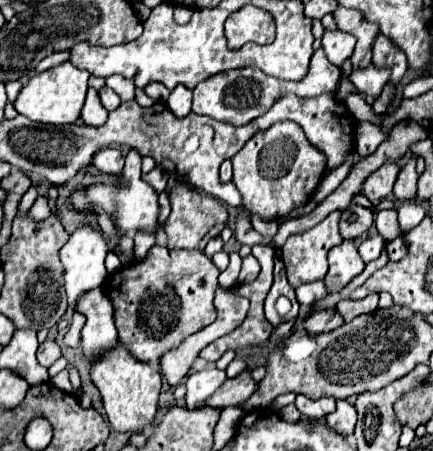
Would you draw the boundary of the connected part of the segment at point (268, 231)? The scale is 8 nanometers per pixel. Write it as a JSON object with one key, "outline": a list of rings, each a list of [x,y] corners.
{"outline":[[[253,215],[251,223],[253,223],[253,229],[255,229],[257,233],[261,233],[261,237],[263,237],[263,239],[273,241],[273,237],[277,235],[277,229],[279,229],[277,221],[265,221],[265,219],[261,219],[261,217]]]}

